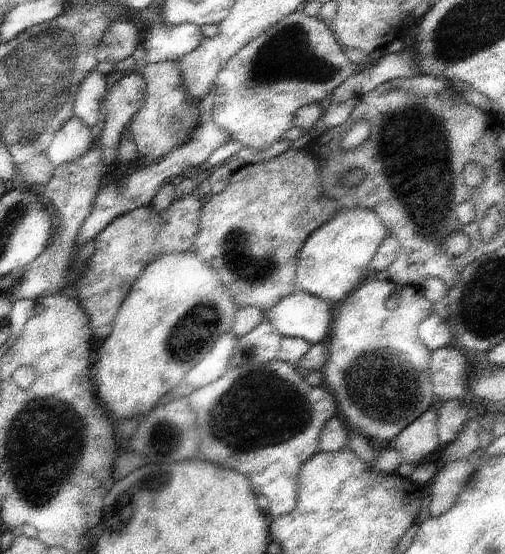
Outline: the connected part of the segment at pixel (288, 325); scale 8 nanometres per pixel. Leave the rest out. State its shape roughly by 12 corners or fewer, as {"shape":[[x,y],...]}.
{"shape":[[306,292],[282,298],[264,318],[284,338],[322,344],[334,306]]}

